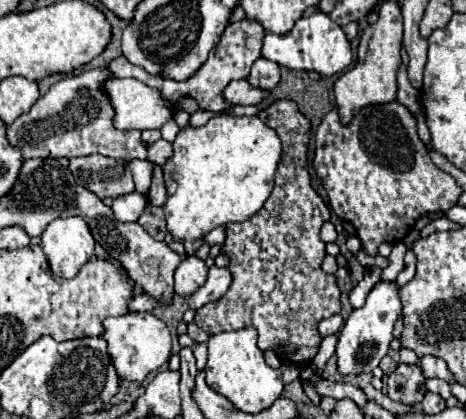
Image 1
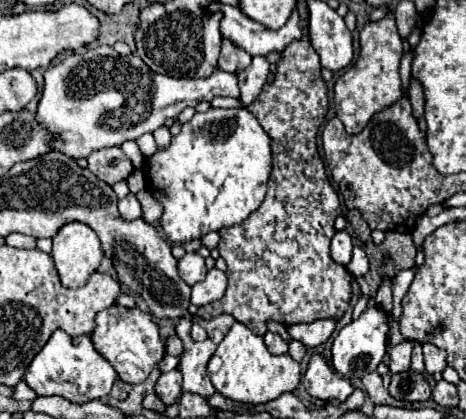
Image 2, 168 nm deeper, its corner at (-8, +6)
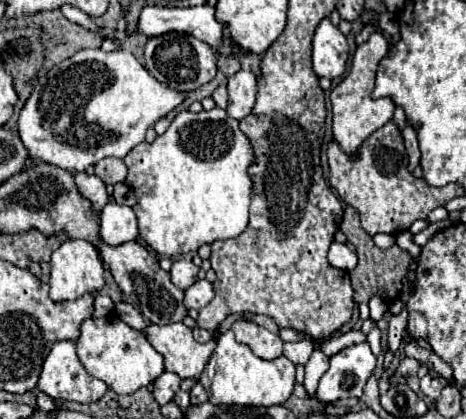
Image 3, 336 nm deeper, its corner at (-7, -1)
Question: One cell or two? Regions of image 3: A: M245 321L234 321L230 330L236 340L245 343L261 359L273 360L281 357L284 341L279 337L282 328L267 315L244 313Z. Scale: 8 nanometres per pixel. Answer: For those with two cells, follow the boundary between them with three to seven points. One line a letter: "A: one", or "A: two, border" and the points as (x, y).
A: two, border (247, 319), (264, 326), (270, 332), (278, 335)

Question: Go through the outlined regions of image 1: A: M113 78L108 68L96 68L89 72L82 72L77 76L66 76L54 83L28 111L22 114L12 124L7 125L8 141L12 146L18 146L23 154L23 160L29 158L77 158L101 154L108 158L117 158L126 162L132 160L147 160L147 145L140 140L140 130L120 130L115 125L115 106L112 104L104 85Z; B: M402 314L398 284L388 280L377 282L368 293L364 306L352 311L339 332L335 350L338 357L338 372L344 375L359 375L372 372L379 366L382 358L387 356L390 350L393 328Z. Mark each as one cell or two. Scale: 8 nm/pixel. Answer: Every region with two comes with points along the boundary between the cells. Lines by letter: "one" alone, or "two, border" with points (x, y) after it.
A: one
B: one

